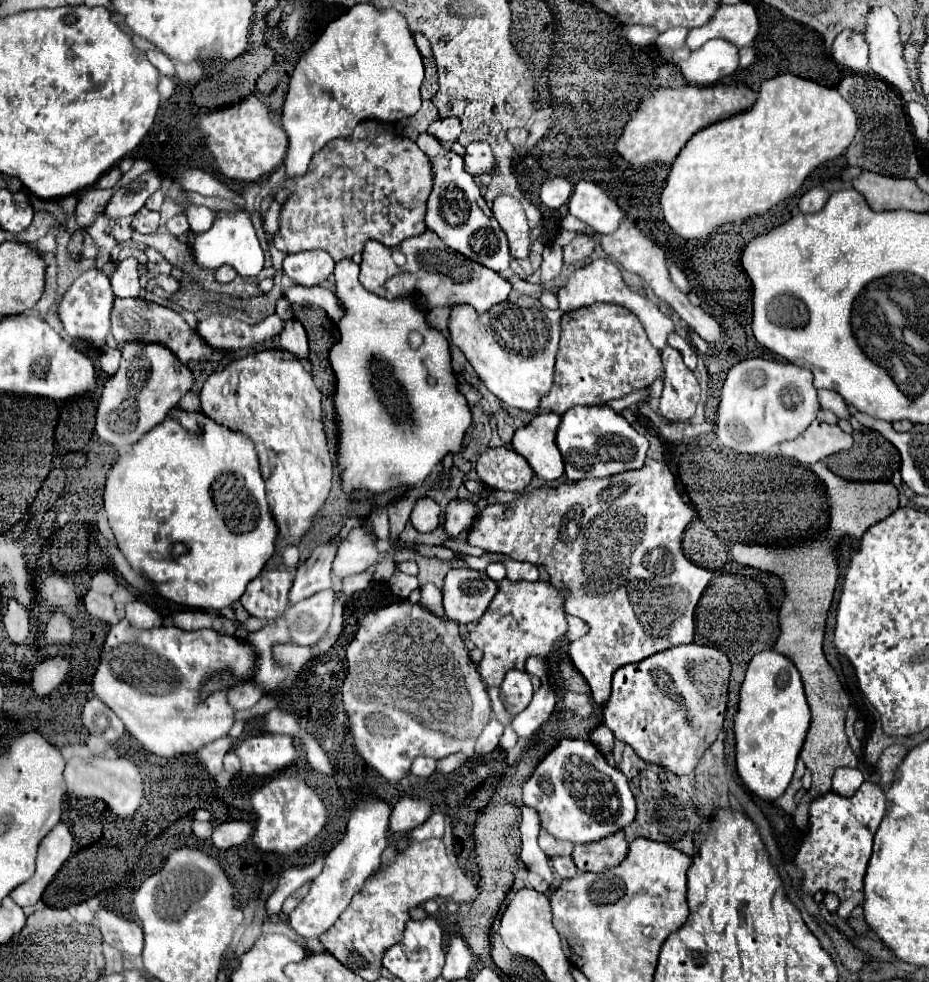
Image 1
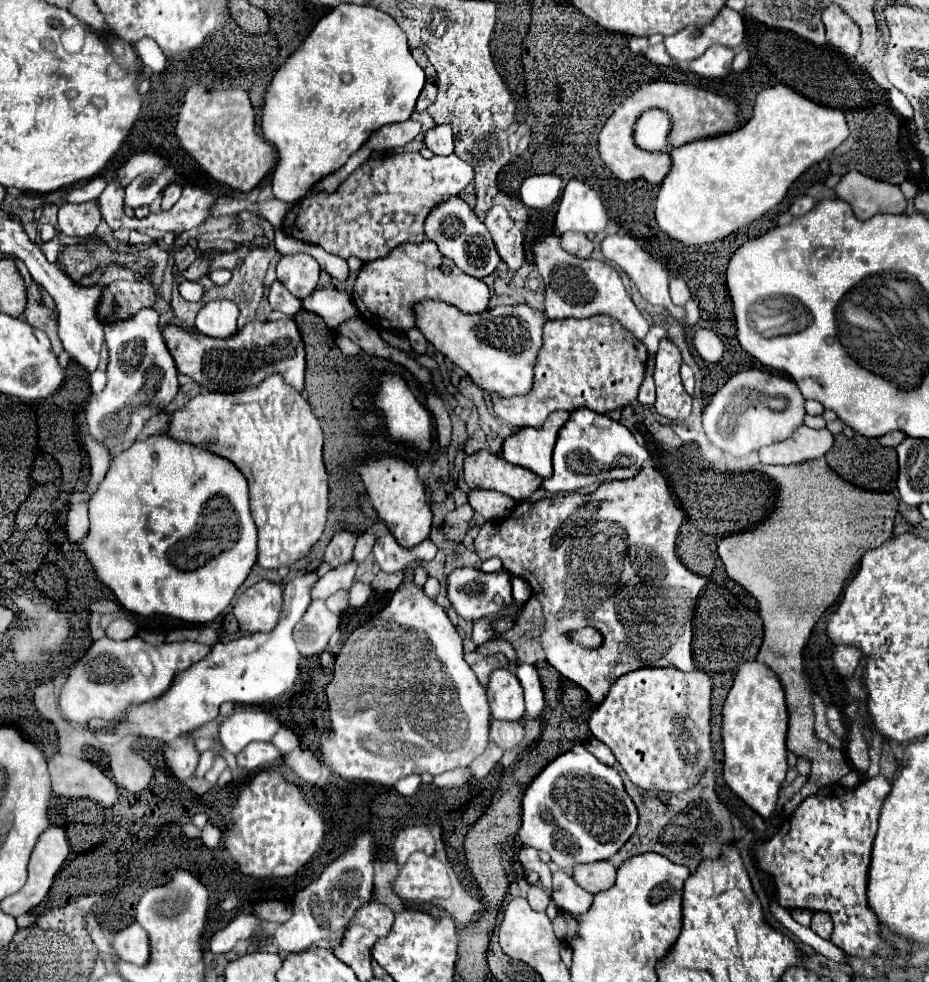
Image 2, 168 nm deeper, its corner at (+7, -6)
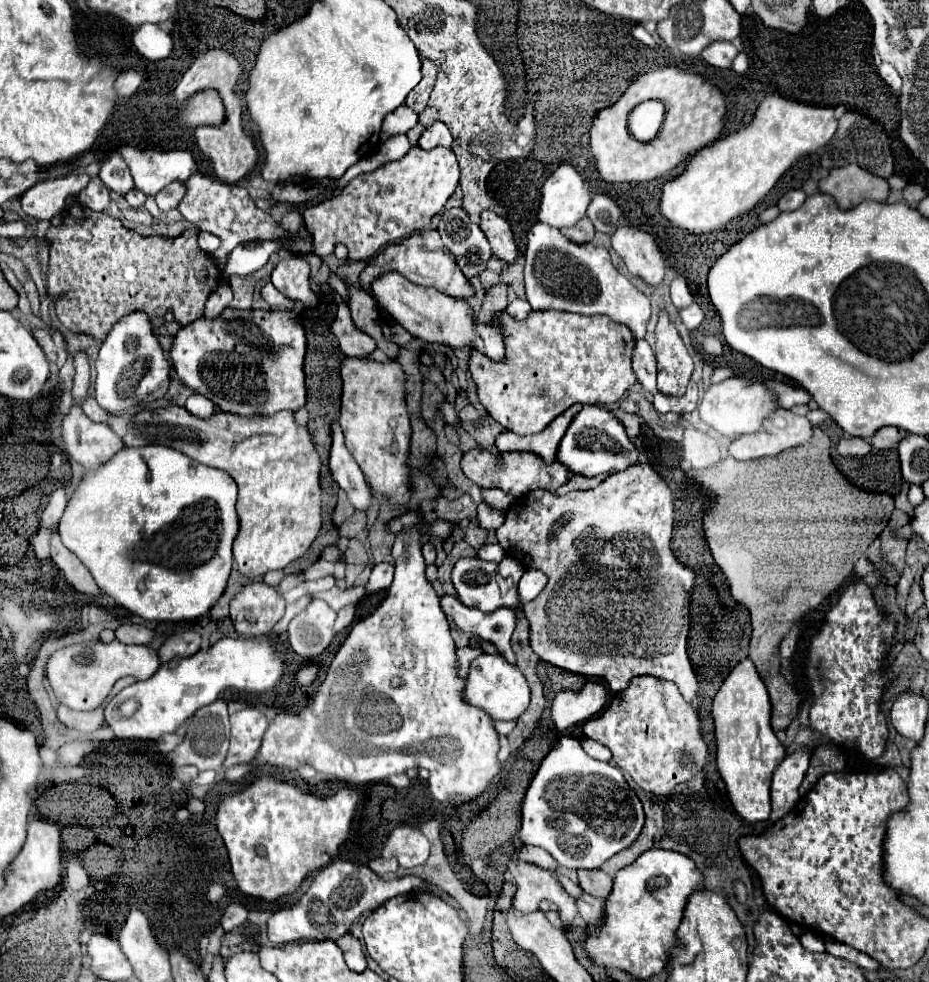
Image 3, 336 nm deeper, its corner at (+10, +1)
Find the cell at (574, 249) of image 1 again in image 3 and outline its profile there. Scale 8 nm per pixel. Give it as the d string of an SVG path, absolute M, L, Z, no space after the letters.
M582 217L576 225L562 227L560 231L562 231L562 235L566 235L574 243L588 243L588 241L594 239L594 233L596 233L594 225L592 225L592 221L588 217Z

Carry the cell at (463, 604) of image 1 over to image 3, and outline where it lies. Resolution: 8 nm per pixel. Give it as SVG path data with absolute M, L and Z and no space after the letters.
M464 557L454 565L452 571L452 583L456 587L458 599L474 609L480 609L482 613L492 613L500 607L508 607L518 611L520 597L518 597L518 581L524 573L524 565L518 565L514 557L504 557L500 563L482 561L478 557Z

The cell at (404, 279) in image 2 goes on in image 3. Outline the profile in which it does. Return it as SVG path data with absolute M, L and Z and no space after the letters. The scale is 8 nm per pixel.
M426 229L426 231L418 231L406 239L402 239L396 245L386 247L384 251L380 251L376 257L372 257L366 265L366 269L360 275L360 287L364 291L370 291L370 283L380 277L386 271L398 271L402 273L406 279L410 279L416 285L426 285L426 287L434 287L446 295L452 295L456 299L464 299L474 295L474 289L470 285L470 281L462 275L462 271L456 265L454 255L446 249L446 245L440 241L440 233L438 229Z

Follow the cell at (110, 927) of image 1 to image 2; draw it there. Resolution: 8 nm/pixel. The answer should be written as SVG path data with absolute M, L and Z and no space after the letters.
M137 922L115 932L111 946L115 954L125 962L141 966L149 960L149 938L145 936L145 930Z

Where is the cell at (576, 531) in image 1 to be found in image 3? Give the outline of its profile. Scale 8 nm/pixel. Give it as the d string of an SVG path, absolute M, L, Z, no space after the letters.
M646 463L612 473L590 491L570 491L556 497L550 491L538 489L516 499L496 537L506 555L516 557L526 569L534 567L544 571L548 577L546 589L522 605L530 623L532 651L554 667L606 681L614 693L624 691L638 675L652 675L676 683L682 697L694 703L698 679L688 657L688 605L696 575L674 557L670 549L672 527L672 492L666 481Z

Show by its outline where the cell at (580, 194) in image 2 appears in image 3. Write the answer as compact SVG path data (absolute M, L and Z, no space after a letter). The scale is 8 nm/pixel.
M564 163L544 181L540 189L538 219L558 229L576 225L576 221L586 215L590 197L590 189L580 173L572 165Z

